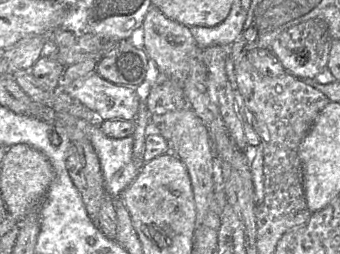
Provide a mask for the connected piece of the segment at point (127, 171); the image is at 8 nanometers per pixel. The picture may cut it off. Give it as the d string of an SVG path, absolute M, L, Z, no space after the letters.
M100 125L86 126L86 134L99 158L105 193L118 198L138 173L133 161L134 138L111 138L100 129Z

